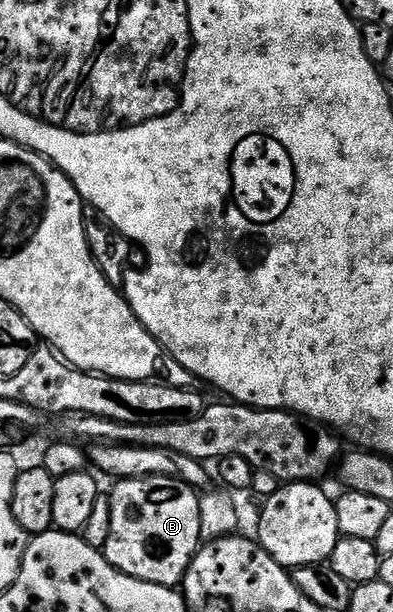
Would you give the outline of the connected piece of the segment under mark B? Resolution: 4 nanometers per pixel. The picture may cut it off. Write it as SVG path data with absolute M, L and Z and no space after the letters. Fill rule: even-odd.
M124 478L116 481L115 486L109 491L111 499L111 519L109 520L109 540L103 546L103 555L109 560L109 564L113 564L113 568L117 568L121 572L125 572L129 576L133 576L137 580L145 580L149 584L161 584L162 586L178 587L183 581L183 577L187 575L189 564L195 558L195 554L199 551L201 545L201 508L199 507L199 494L196 487L191 486L187 482L183 482L179 478Z

